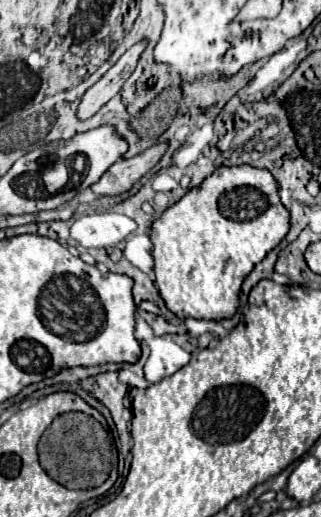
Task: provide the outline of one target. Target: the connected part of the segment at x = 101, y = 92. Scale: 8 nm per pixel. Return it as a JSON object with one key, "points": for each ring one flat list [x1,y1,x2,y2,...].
{"points":[[138,42,136,46,132,46,92,88,88,88,80,100,78,106,78,120,88,120,90,116,94,116,110,98,114,98,118,94,118,90,122,88,122,84,130,78,130,74,136,68,136,62,140,58,144,50,144,42]]}

